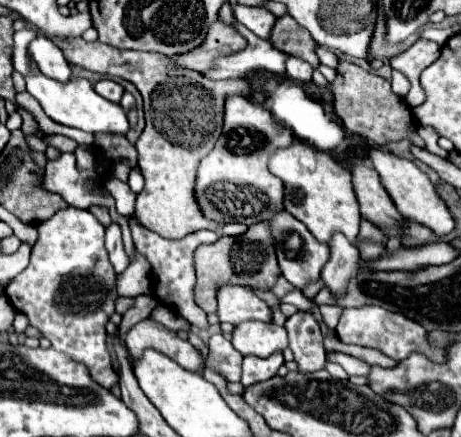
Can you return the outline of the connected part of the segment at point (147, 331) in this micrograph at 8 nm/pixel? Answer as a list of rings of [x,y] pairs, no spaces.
[[[144,319],[130,327],[126,333],[126,347],[134,359],[138,359],[144,349],[152,347],[190,371],[196,371],[202,361],[190,341],[180,339],[176,333],[168,333],[168,329],[154,319]]]

